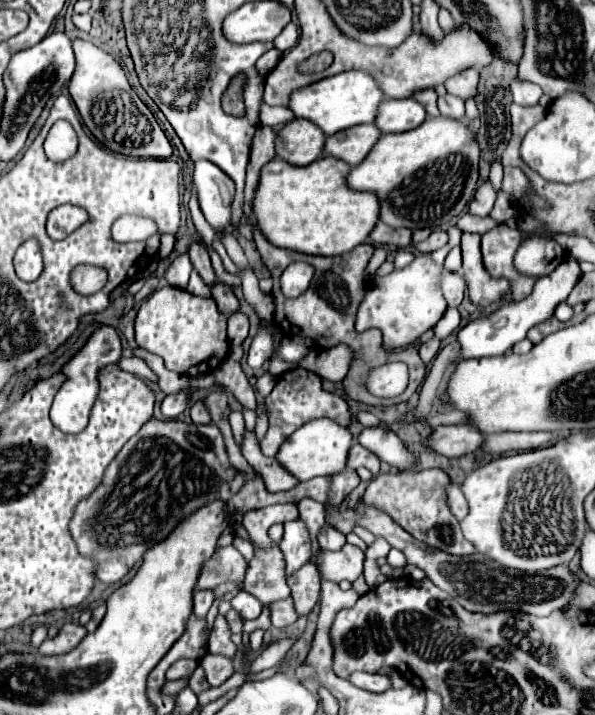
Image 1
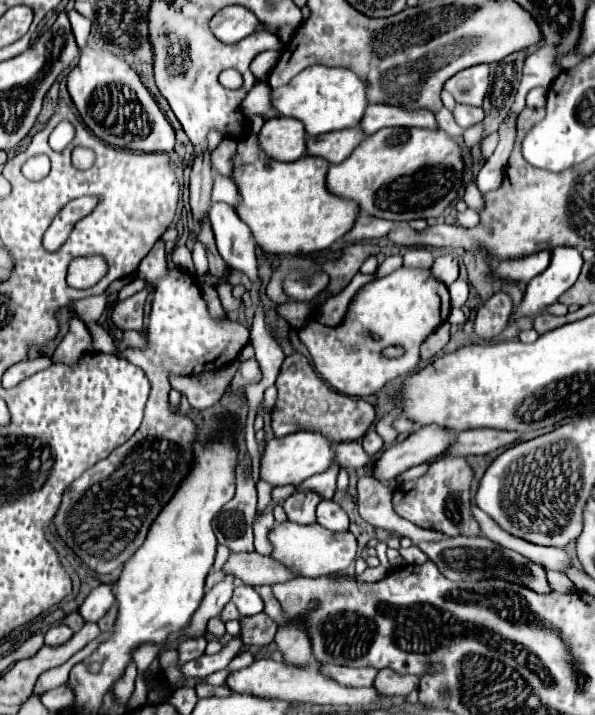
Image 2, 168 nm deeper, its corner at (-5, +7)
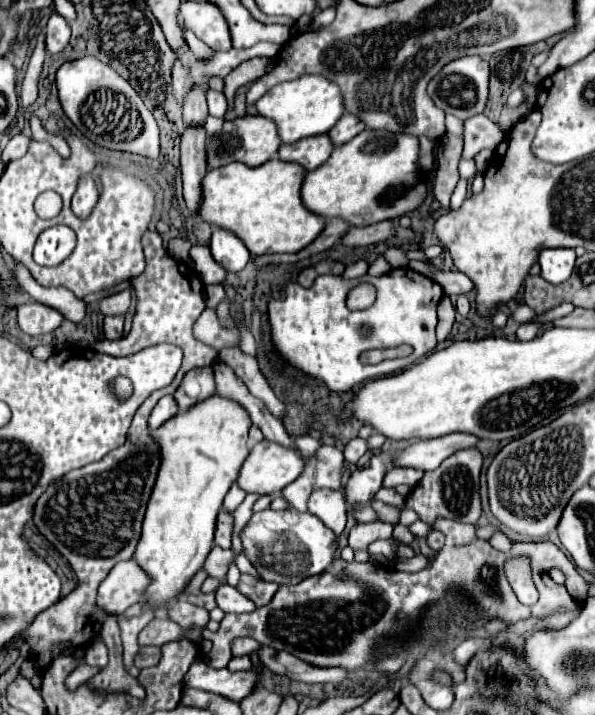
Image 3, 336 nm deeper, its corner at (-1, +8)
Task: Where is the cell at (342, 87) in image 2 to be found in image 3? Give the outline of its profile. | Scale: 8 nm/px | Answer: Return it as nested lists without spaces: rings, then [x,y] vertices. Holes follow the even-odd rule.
[[[307,75],[289,83],[275,85],[255,103],[255,107],[259,115],[271,119],[277,125],[277,133],[283,143],[295,143],[305,137],[327,133],[343,115],[343,95],[333,81]]]

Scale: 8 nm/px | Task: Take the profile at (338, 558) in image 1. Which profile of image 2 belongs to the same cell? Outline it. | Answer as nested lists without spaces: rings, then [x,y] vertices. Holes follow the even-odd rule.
[[[293,522],[275,524],[271,530],[271,544],[275,546],[273,558],[291,566],[307,578],[321,578],[329,574],[345,572],[357,558],[357,540],[351,532],[331,532],[319,524],[315,526],[293,526]]]

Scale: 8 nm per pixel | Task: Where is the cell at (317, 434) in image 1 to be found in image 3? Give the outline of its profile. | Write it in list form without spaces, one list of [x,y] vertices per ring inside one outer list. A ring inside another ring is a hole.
[[[261,441],[245,459],[237,485],[245,493],[273,495],[295,481],[303,471],[303,465],[303,459],[295,451],[283,449],[271,441]]]

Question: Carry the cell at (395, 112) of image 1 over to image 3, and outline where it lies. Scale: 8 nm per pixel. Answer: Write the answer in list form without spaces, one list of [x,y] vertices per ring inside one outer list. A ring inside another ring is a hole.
[[[343,115],[337,123],[335,123],[335,127],[327,133],[329,137],[331,137],[331,143],[337,147],[337,145],[343,145],[343,143],[347,143],[347,141],[351,141],[357,133],[361,133],[365,129],[365,125],[363,125],[363,121],[359,121],[357,117],[351,117],[351,115]]]

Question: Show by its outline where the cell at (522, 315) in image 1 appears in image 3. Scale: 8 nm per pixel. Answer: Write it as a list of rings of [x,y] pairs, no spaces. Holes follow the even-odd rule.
[[[543,249],[539,253],[541,277],[551,283],[563,283],[573,271],[575,251],[573,249]]]

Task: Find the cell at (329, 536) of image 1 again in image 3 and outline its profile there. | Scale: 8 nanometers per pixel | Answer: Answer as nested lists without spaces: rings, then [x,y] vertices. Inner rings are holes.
[[[317,489],[311,493],[307,507],[313,515],[317,515],[325,527],[329,527],[335,535],[341,535],[341,531],[345,529],[345,511],[347,511],[347,503],[341,491],[333,491],[333,489]]]

